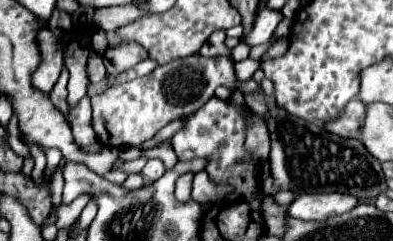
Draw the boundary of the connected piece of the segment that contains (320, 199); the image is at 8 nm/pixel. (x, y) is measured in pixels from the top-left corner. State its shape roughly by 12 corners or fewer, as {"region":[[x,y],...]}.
{"region":[[340,192],[300,194],[288,214],[300,220],[340,216],[360,200]]}

